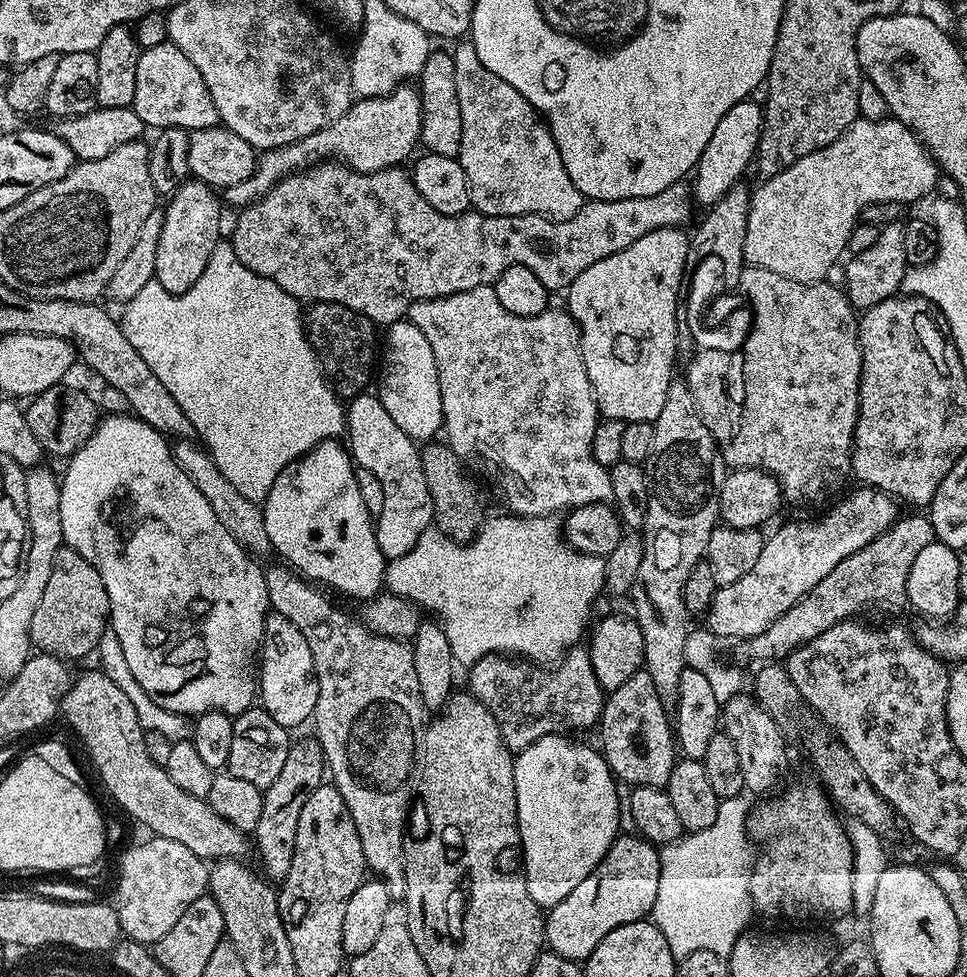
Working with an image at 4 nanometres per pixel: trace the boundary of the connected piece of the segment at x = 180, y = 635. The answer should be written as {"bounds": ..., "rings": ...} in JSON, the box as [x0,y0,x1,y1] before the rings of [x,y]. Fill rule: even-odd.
{"bounds":[60,415,270,718],"rings":[[[105,415],[96,425],[94,434],[72,456],[67,457],[68,469],[62,472],[60,481],[60,497],[62,498],[62,534],[67,547],[74,549],[102,577],[102,586],[106,586],[108,595],[108,611],[110,613],[110,629],[118,636],[127,665],[138,680],[138,685],[158,704],[168,711],[195,718],[203,712],[224,712],[230,717],[237,717],[241,712],[253,707],[258,696],[258,653],[264,643],[264,620],[270,611],[266,594],[266,578],[264,568],[243,548],[218,522],[218,514],[214,514],[210,502],[190,482],[186,470],[178,466],[173,445],[166,439],[165,433],[154,430],[137,416]]]}

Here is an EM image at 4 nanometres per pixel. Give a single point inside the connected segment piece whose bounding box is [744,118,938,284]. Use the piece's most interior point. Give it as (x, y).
(798, 220)

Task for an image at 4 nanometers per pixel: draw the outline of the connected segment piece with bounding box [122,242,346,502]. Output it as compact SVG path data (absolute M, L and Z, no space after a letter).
M221 242L216 245L214 254L210 254L210 262L206 262L206 270L202 270L202 278L190 286L180 296L170 294L162 290L160 283L153 278L134 294L132 300L127 301L128 308L122 315L122 327L126 338L130 338L130 343L134 345L134 350L142 354L142 359L146 361L146 366L158 374L158 379L170 394L174 394L174 402L182 406L182 414L190 418L193 433L198 437L199 443L209 452L212 460L226 474L226 478L238 490L238 494L257 502L263 502L270 494L270 486L274 486L274 478L282 474L290 462L294 462L298 457L305 456L314 446L318 446L323 440L335 440L343 437L346 432L346 408L341 397L337 396L335 388L328 382L324 371L320 369L320 359L314 354L314 350L308 341L308 334L304 330L304 317L302 315L301 301L295 300L282 286L278 286L270 278L262 278L254 274L243 262L236 257L231 243Z

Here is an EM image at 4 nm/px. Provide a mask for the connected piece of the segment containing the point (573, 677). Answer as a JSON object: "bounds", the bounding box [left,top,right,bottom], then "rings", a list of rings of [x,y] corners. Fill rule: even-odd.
{"bounds":[467,646,606,754],"rings":[[[584,646],[568,649],[555,667],[541,666],[531,660],[513,658],[508,654],[493,654],[483,656],[477,664],[471,665],[467,672],[467,691],[471,692],[474,698],[478,698],[478,702],[482,702],[482,706],[486,706],[490,714],[494,714],[494,722],[498,722],[498,730],[502,730],[502,738],[513,754],[538,742],[538,738],[557,734],[580,734],[576,732],[582,731],[583,728],[595,729],[600,723],[600,715],[604,712],[606,693],[598,678],[594,678],[594,666],[590,662],[588,649]]]}

